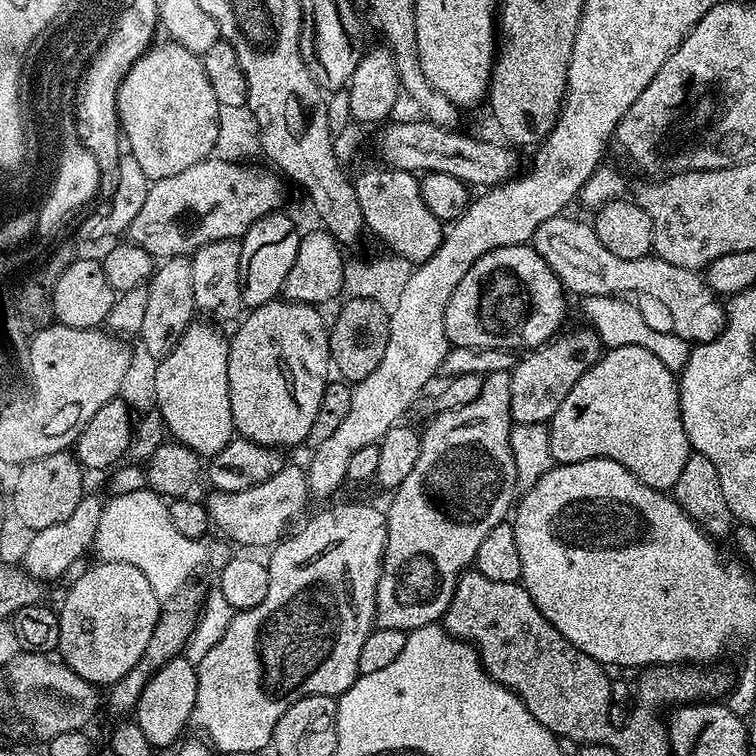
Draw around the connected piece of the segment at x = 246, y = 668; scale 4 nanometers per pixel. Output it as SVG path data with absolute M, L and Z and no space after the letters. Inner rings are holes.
M336 504L328 508L324 516L316 516L313 520L305 519L299 525L300 533L293 540L284 538L271 549L272 557L267 557L266 563L270 574L270 588L262 604L253 609L237 611L232 617L230 626L226 626L226 634L198 661L198 698L196 708L190 714L189 725L194 729L201 728L207 741L220 752L260 752L271 745L274 726L278 726L278 718L307 696L334 696L339 698L350 686L354 686L356 677L360 675L358 658L362 655L362 645L371 634L376 624L376 591L380 574L384 566L384 551L388 541L388 518L372 504Z

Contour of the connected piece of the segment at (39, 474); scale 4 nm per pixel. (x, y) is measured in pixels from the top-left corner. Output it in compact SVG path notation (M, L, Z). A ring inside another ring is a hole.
M71 451L58 454L46 454L46 458L31 460L29 464L19 465L16 485L12 488L11 511L26 526L39 530L46 526L54 526L54 522L62 522L74 514L74 506L85 496L85 469Z

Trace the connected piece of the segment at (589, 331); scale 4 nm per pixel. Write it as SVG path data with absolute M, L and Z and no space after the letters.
M591 326L580 328L577 332L565 331L543 344L541 348L531 349L528 356L512 369L510 382L510 410L515 423L545 423L562 406L562 398L570 394L574 382L586 374L600 359L602 343L596 329Z

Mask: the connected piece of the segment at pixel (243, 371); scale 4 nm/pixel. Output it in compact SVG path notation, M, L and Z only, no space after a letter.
M277 298L251 309L247 313L249 316L245 315L239 321L240 329L228 340L228 381L232 426L243 439L281 450L307 441L310 426L314 426L314 414L318 414L322 402L324 387L330 382L330 328L326 320L324 324L320 312L315 304L297 304L295 300Z

